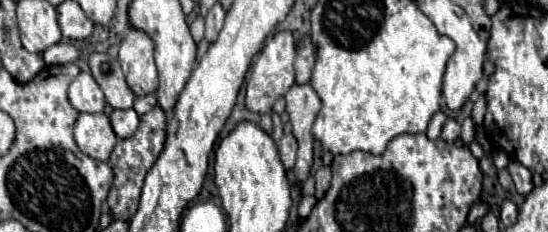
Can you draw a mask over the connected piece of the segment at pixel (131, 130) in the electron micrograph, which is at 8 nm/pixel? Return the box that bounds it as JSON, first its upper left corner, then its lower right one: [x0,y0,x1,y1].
[109,108,139,138]

